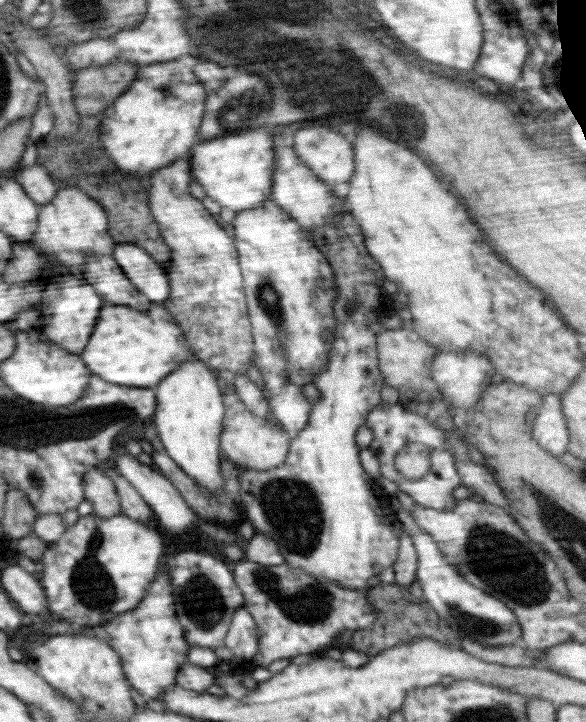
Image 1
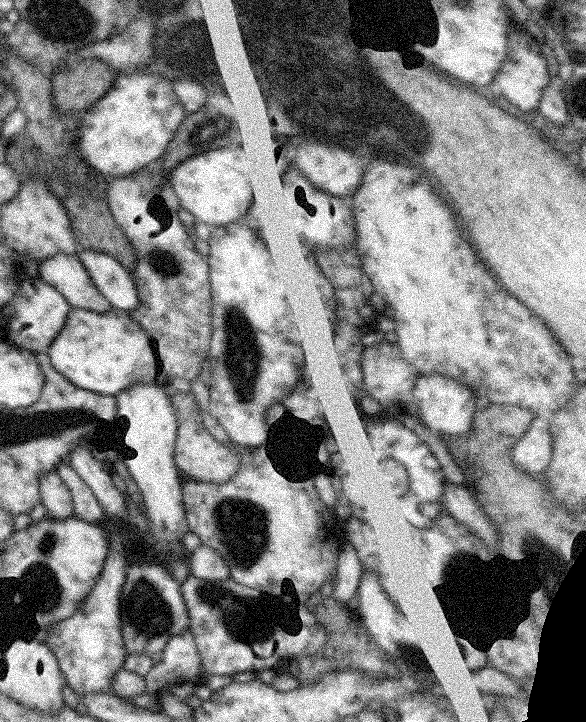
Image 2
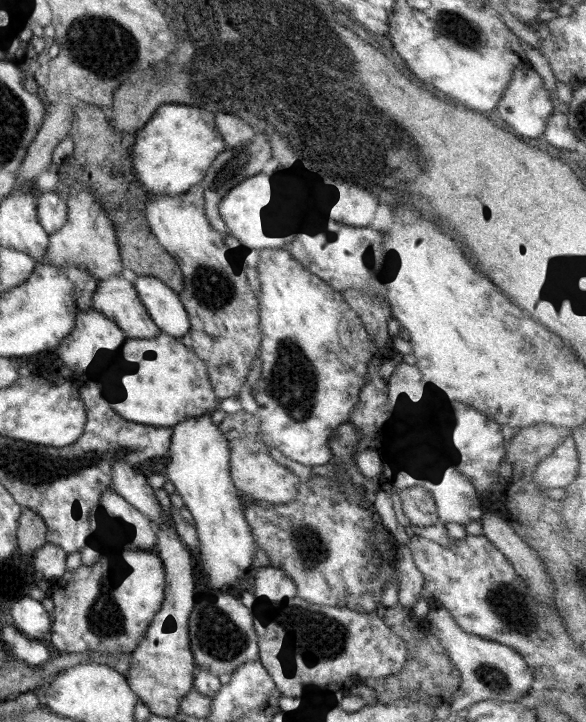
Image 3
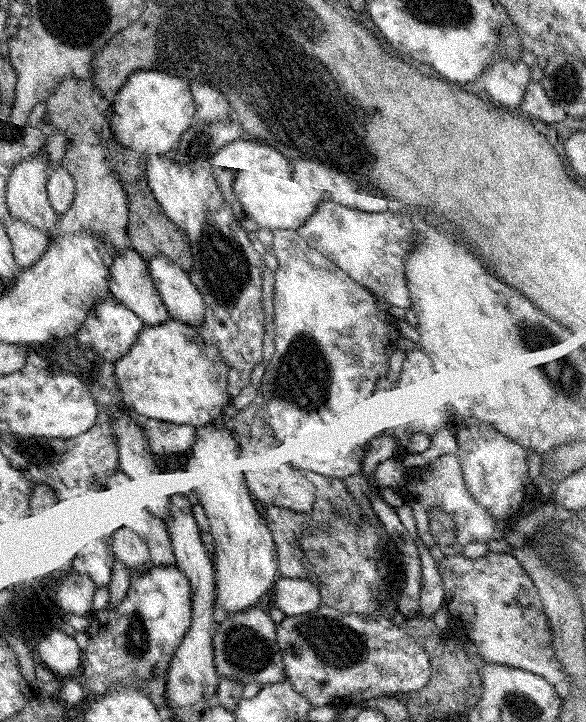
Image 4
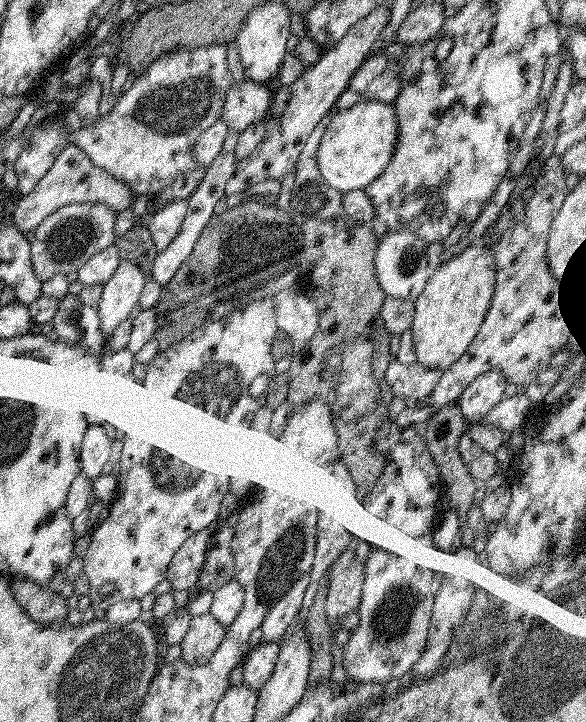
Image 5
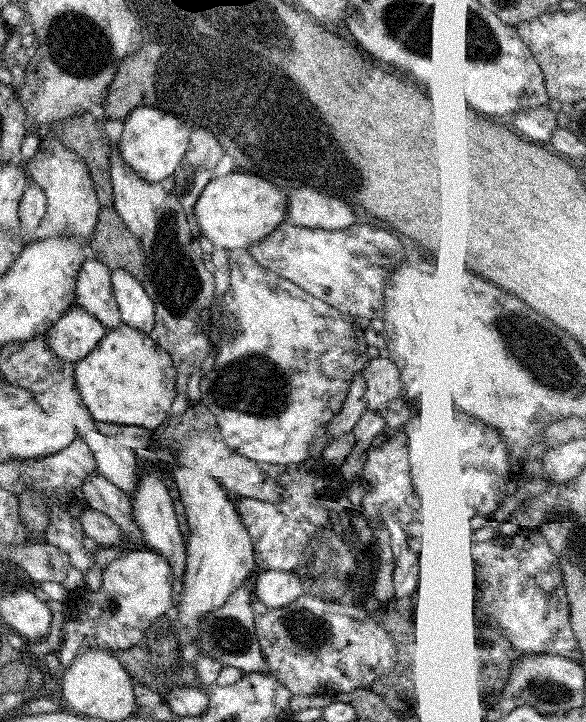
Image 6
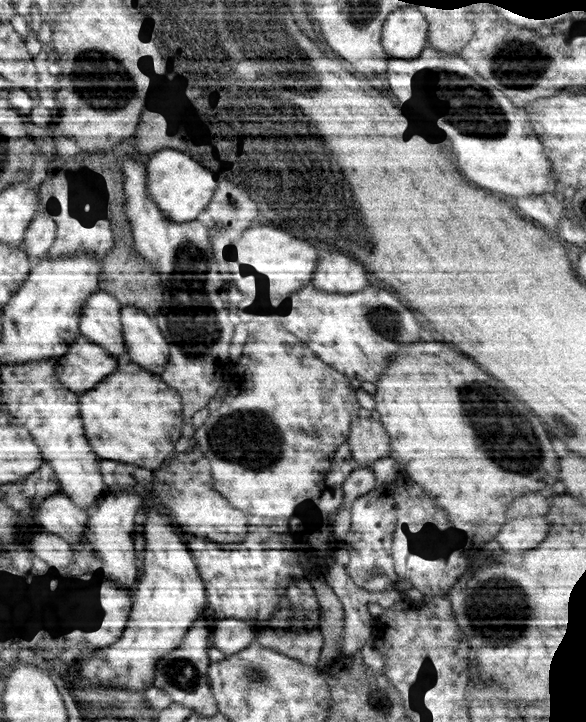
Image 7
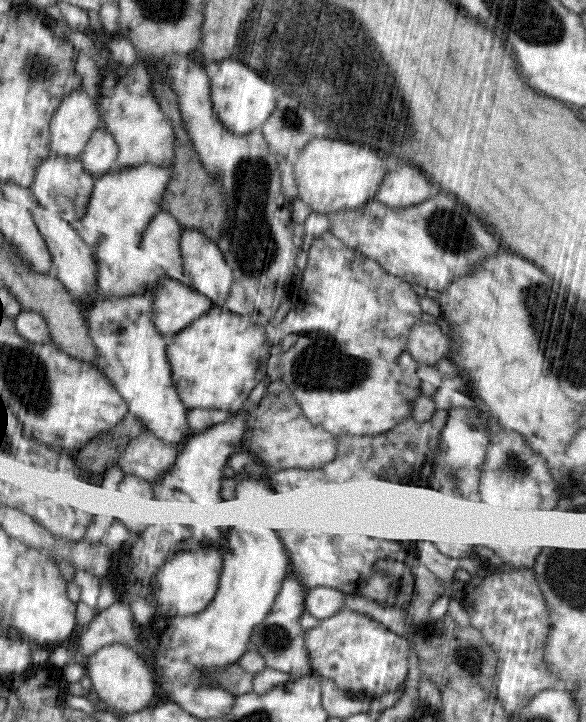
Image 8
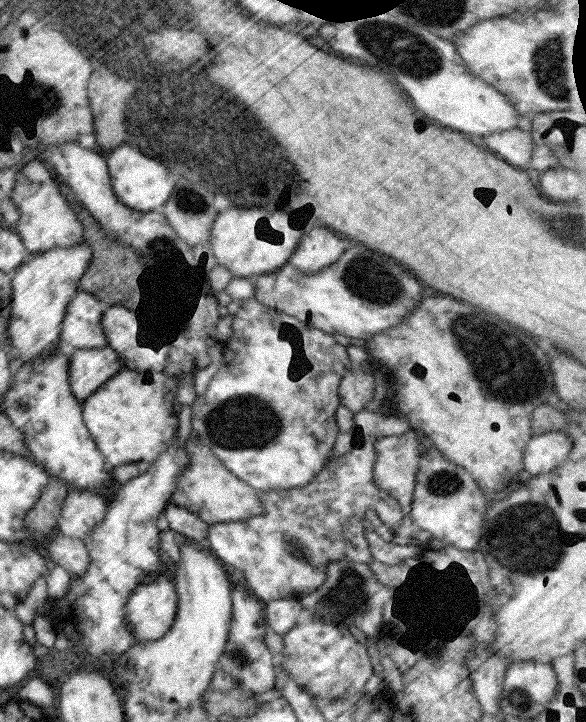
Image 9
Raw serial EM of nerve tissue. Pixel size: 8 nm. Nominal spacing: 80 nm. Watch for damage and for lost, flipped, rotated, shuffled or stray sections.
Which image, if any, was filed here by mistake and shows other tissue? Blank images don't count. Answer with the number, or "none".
5

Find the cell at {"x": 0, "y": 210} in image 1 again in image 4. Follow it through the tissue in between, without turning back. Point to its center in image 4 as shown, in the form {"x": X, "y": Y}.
{"x": 27, "y": 190}

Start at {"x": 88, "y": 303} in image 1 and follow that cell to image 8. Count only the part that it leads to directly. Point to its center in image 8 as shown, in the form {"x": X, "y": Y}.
{"x": 174, "y": 308}

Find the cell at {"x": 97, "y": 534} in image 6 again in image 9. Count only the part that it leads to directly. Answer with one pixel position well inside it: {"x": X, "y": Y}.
{"x": 72, "y": 554}

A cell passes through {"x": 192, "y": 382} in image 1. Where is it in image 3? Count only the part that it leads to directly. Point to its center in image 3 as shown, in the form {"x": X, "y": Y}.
{"x": 200, "y": 466}

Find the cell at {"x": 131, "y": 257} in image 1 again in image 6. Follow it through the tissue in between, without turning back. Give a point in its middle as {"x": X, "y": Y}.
{"x": 135, "y": 308}

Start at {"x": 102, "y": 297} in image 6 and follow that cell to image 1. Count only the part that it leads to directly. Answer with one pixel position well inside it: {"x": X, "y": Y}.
{"x": 102, "y": 274}

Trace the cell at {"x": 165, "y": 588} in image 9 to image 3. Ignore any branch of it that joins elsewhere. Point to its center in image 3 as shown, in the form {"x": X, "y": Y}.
{"x": 102, "y": 609}

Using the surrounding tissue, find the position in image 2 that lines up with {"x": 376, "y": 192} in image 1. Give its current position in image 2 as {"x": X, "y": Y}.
{"x": 375, "y": 204}

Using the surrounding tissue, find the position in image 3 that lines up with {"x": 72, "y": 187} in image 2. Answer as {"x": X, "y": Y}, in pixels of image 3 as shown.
{"x": 119, "y": 215}

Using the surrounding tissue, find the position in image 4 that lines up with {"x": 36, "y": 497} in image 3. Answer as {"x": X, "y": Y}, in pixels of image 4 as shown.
{"x": 46, "y": 481}

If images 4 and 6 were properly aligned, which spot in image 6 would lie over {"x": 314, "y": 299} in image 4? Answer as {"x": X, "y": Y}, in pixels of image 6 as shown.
{"x": 267, "y": 314}

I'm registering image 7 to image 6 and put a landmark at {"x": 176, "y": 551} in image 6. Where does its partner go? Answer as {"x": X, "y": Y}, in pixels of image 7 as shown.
{"x": 129, "y": 586}

